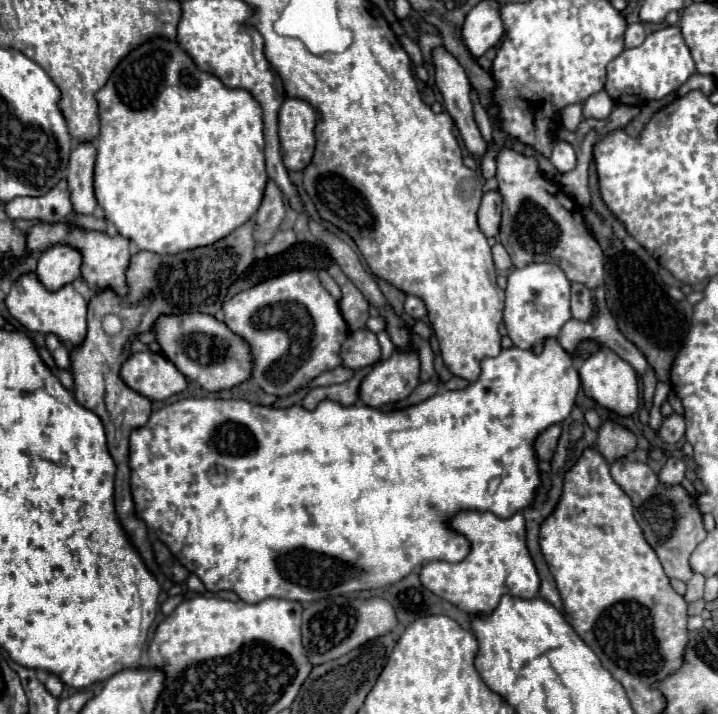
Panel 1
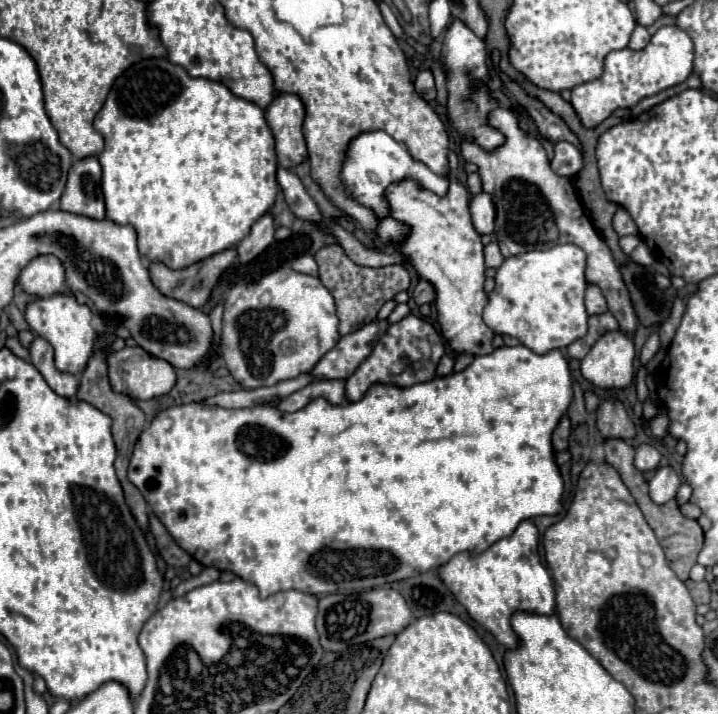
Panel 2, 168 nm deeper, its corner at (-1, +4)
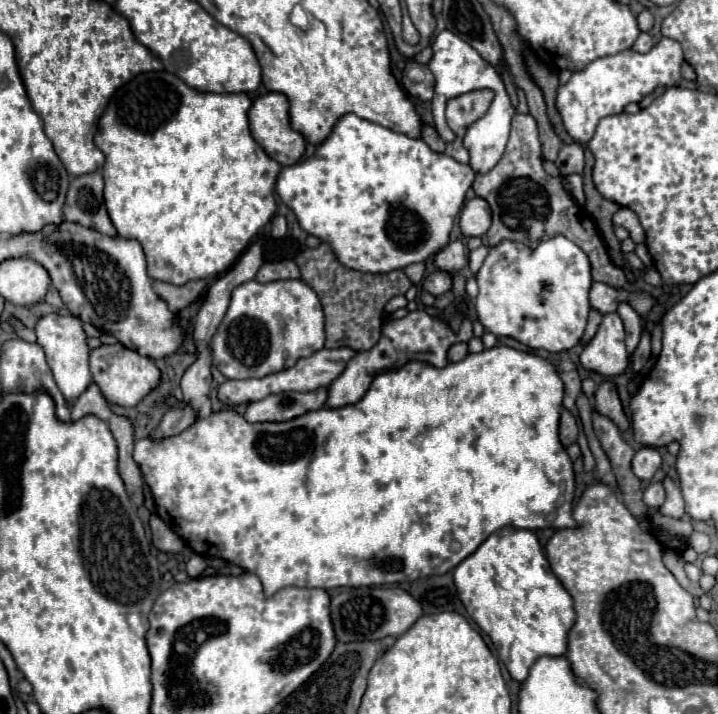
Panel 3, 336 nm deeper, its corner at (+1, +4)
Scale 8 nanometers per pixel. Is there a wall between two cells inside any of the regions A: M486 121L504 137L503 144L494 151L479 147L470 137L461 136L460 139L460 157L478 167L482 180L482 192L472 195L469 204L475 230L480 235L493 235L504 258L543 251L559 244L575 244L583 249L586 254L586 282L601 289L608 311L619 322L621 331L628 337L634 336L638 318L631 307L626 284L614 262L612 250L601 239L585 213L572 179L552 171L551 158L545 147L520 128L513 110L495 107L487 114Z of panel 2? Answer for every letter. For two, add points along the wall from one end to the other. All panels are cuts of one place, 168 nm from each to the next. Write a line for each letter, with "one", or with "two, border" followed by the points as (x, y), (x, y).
A: two, border (482, 191), (486, 191), (490, 195), (494, 205), (493, 235)

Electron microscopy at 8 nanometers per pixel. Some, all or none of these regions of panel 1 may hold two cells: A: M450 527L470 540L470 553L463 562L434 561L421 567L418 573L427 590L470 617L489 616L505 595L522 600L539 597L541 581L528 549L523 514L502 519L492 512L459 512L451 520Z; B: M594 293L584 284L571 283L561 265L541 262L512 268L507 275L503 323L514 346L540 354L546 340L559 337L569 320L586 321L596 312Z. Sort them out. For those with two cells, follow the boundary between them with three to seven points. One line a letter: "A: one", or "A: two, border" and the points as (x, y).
A: one
B: two, border (571, 283), (570, 310), (573, 318)

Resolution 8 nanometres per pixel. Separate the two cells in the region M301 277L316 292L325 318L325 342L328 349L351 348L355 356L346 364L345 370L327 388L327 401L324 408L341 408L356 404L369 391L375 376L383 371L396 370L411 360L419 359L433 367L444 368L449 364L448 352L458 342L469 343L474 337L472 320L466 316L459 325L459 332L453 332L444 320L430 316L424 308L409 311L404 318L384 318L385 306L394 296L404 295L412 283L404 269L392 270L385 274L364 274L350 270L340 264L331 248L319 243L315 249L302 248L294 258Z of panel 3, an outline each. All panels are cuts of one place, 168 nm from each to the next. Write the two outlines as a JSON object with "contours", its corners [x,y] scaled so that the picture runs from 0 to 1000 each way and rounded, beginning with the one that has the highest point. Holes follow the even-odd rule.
{"contours":[[[[444,340],[439,349],[422,346],[409,366],[418,378],[418,391],[440,409],[447,422],[453,445],[451,486],[457,489],[482,486],[500,494],[519,487],[529,476],[535,450],[531,440],[535,443],[538,426],[549,415],[563,413],[574,401],[563,377],[536,384],[507,384],[481,375],[453,340]]],[[[591,431],[570,436],[563,445],[540,445],[532,452],[531,471],[525,482],[511,492],[496,494],[481,518],[464,532],[455,543],[455,562],[451,571],[475,571],[486,566],[496,566],[514,548],[522,527],[533,520],[552,518],[572,504],[584,503],[588,508],[599,508],[603,514],[618,515],[625,510],[624,493],[638,479],[653,480],[660,472],[657,448],[649,443],[639,455],[639,465],[631,465],[628,457],[618,448],[599,443]]]]}

